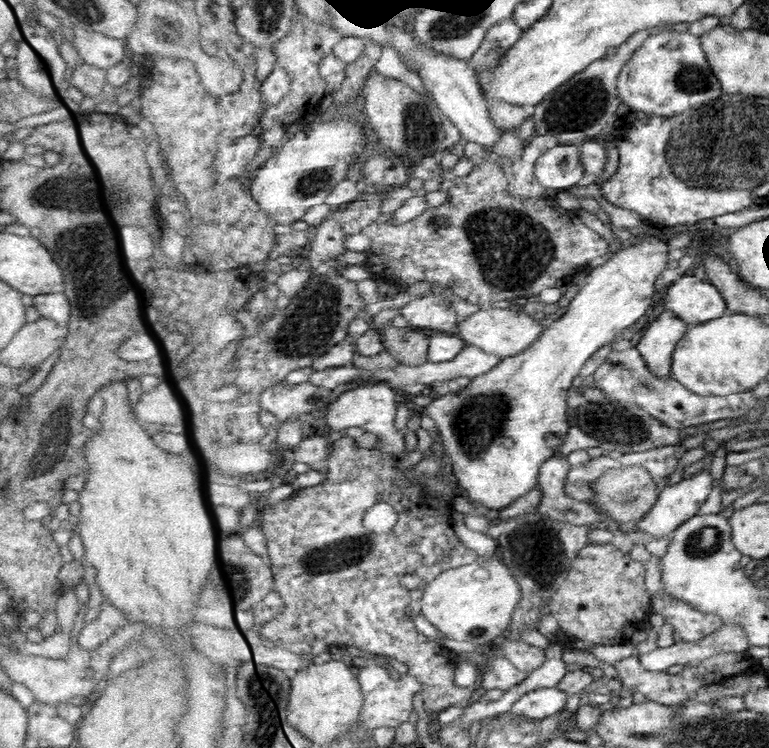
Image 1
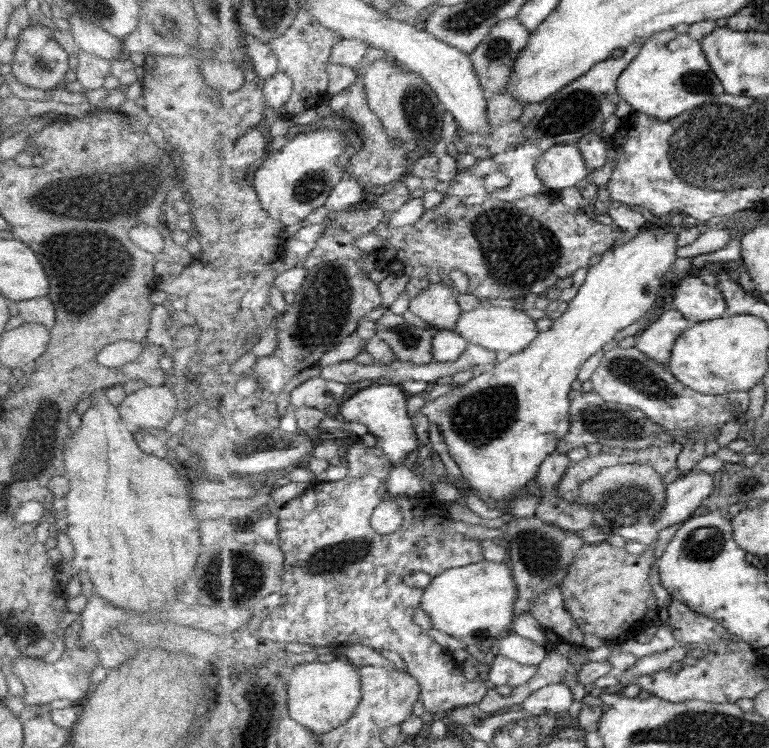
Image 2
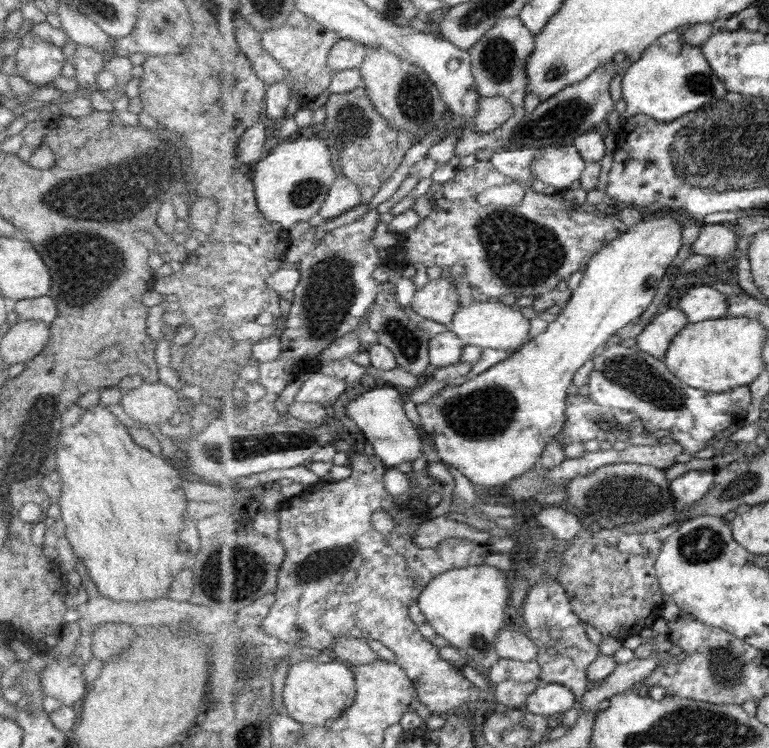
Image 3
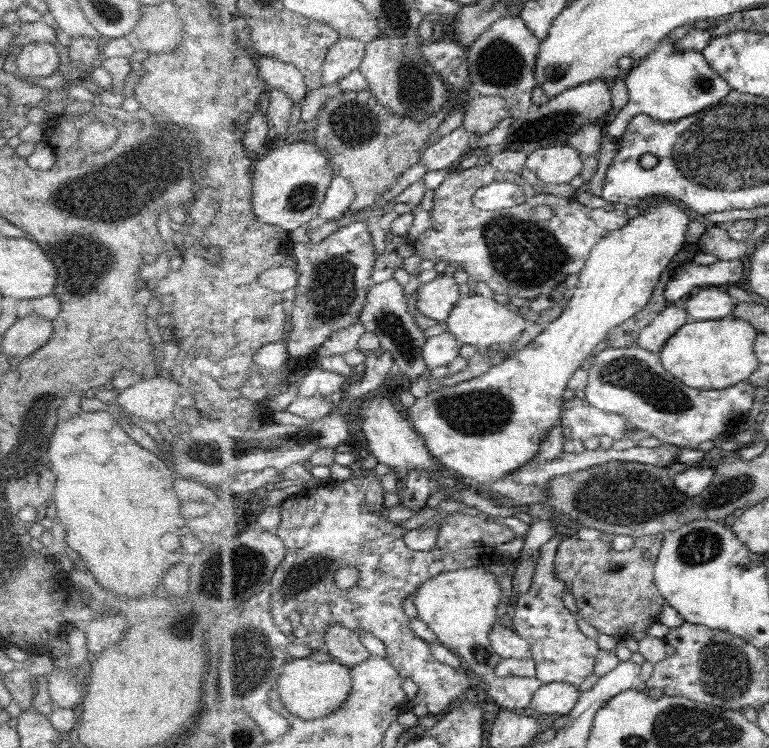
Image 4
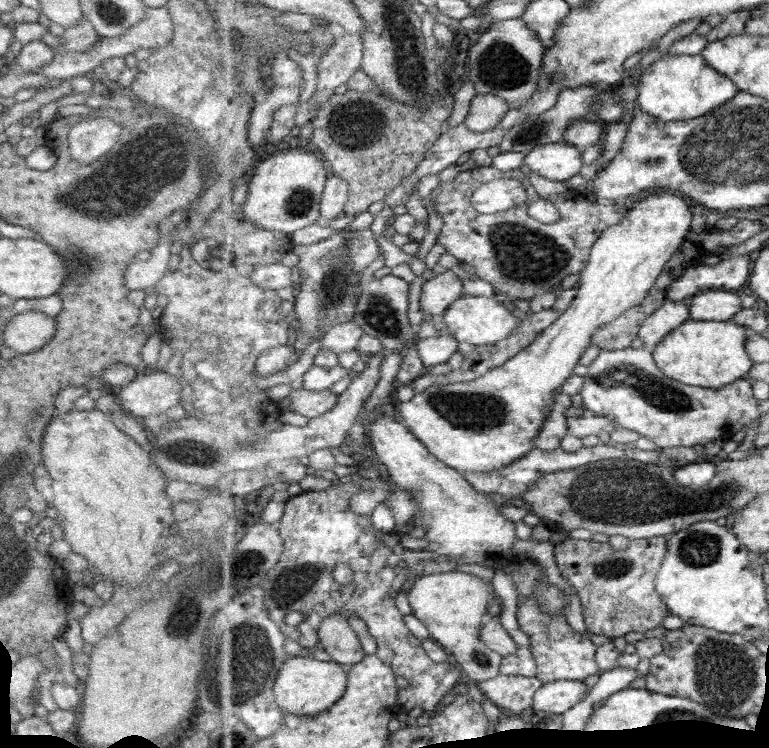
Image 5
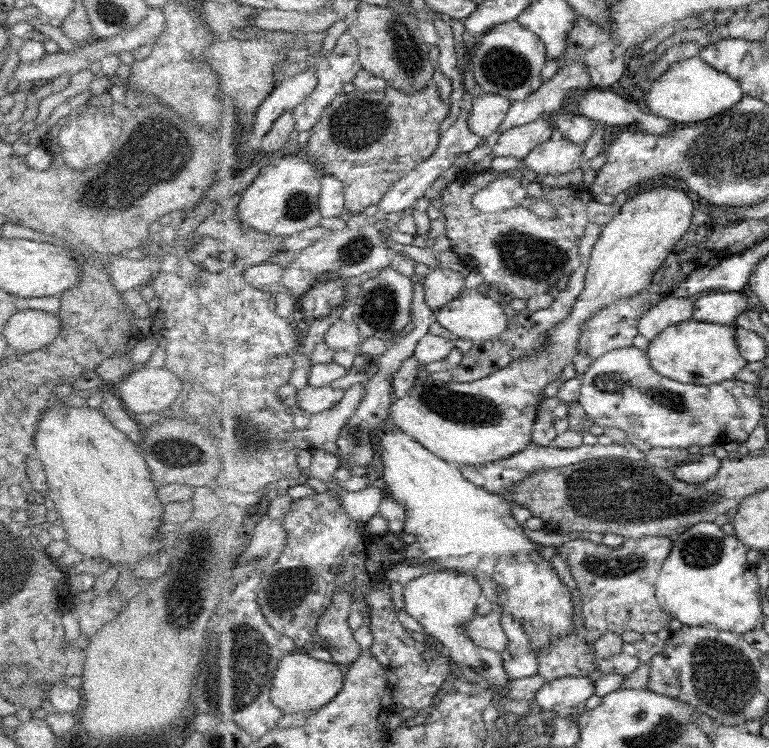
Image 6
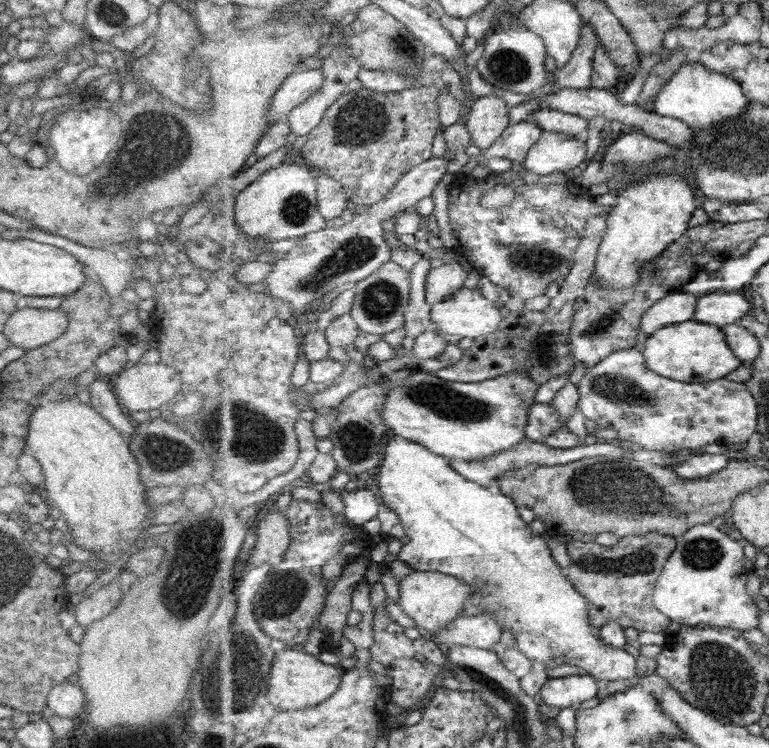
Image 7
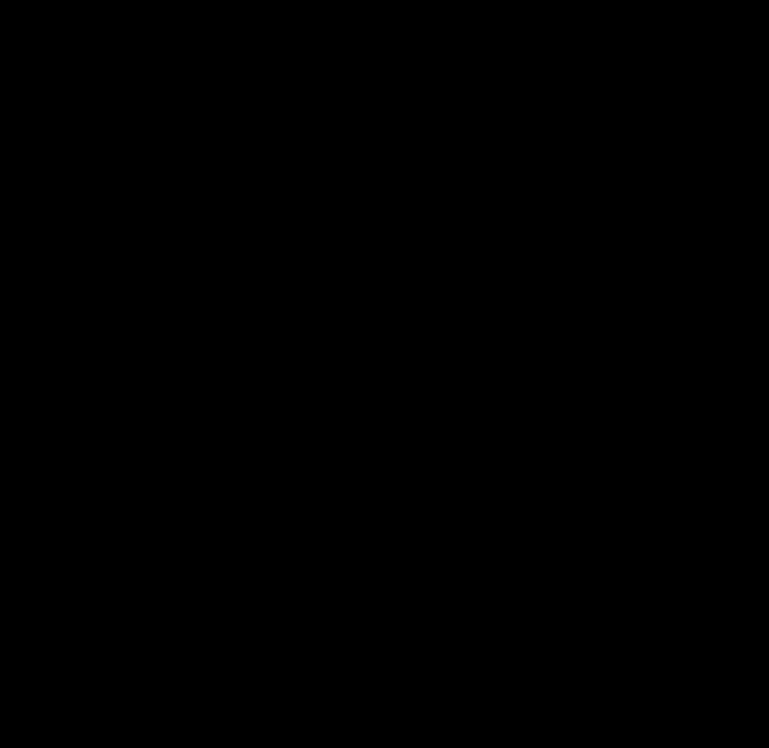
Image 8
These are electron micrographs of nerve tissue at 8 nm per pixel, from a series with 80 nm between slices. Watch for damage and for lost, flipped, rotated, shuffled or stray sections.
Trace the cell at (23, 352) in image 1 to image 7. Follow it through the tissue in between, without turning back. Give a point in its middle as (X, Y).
(30, 328)

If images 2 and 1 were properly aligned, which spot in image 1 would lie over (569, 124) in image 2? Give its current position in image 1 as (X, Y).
(566, 125)

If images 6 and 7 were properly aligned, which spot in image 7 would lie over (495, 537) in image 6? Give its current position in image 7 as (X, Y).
(495, 537)

